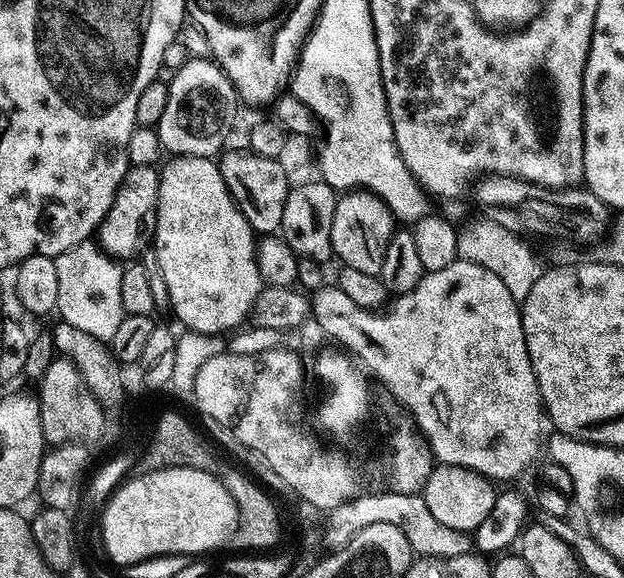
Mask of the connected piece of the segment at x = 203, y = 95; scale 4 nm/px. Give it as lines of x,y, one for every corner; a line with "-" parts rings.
204,58
188,60
169,78
169,104
165,104
157,129
164,151
175,156
211,158
218,155
235,122
237,95
233,84
218,64

